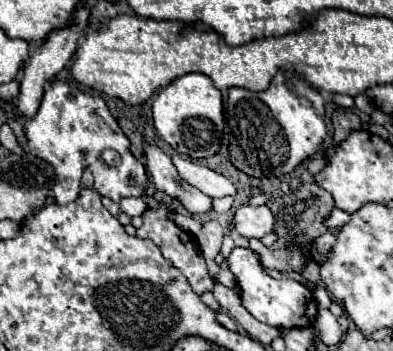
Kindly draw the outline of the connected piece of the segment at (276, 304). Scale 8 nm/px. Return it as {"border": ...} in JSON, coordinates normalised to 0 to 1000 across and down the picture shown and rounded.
{"border":[[[598,707],[583,724],[578,752],[583,752],[583,769],[598,786],[603,815],[608,815],[613,860],[644,906],[654,906],[669,923],[684,923],[684,929],[700,929],[700,934],[730,934],[730,940],[781,934],[781,929],[802,923],[807,860],[796,849],[796,832],[781,815],[771,815],[766,803],[756,803],[746,792],[720,792],[720,798],[690,792],[684,781],[674,781],[659,735],[634,707]]]}

